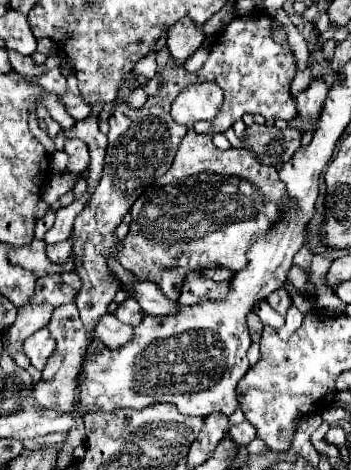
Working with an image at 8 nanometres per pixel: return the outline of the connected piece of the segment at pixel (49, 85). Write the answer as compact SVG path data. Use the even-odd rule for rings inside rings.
M55 67L51 71L47 71L43 77L35 77L35 75L25 75L27 81L35 81L37 85L43 85L43 89L51 91L51 93L61 93L65 89L65 79L61 75L61 69Z

